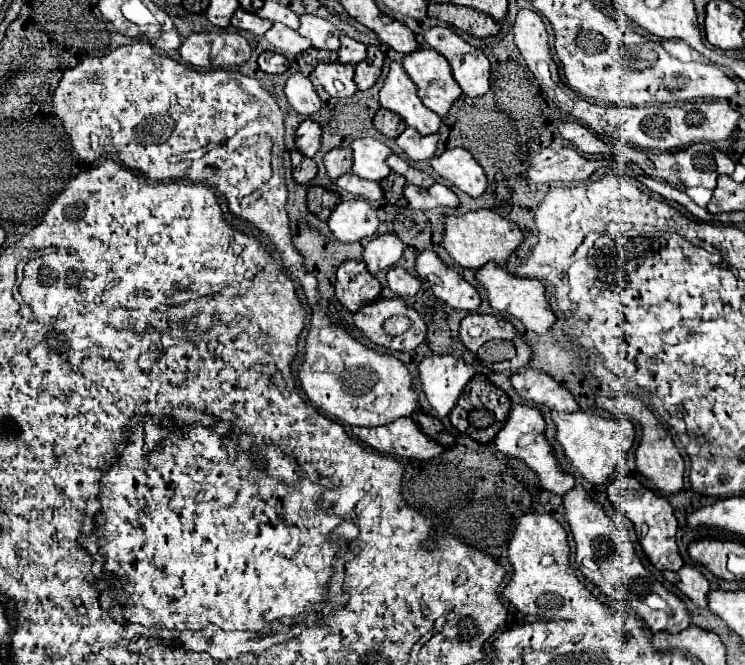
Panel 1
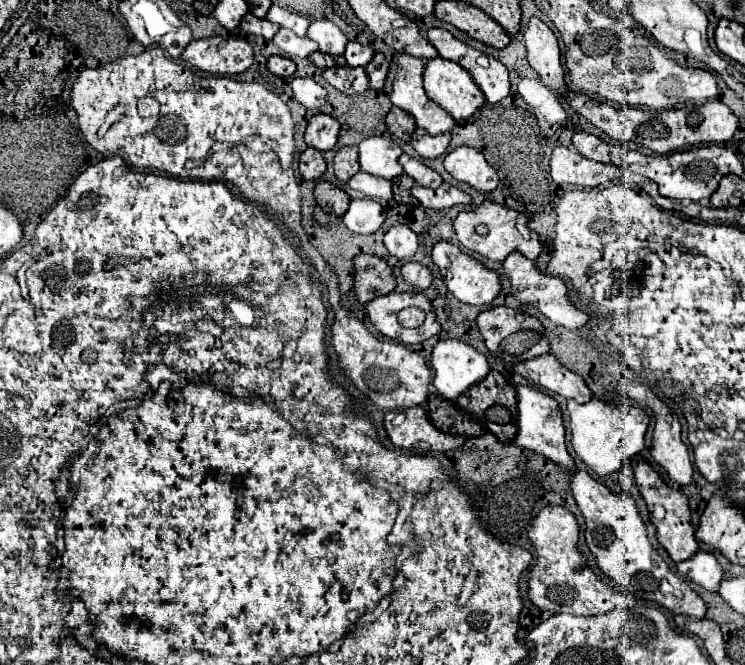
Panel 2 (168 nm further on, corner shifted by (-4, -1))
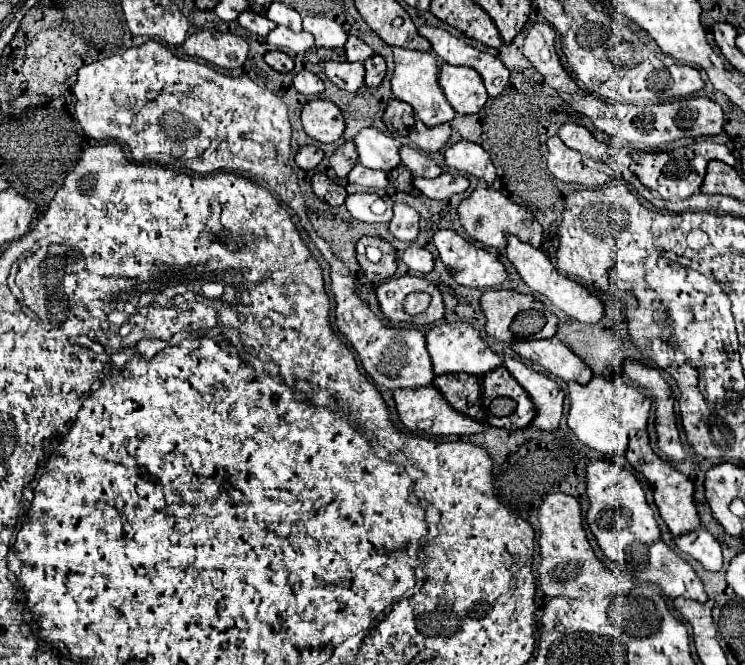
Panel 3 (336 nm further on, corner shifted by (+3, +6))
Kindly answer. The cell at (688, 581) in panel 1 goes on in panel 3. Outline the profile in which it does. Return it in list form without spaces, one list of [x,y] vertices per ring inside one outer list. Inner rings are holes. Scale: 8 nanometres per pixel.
[[[698,527],[682,537],[676,537],[676,545],[682,553],[694,557],[708,571],[720,571],[722,547],[706,527]]]

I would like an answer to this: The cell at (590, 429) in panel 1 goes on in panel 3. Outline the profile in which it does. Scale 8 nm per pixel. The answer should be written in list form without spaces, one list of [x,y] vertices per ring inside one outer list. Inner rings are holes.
[[[594,375],[588,385],[578,385],[576,381],[570,381],[568,387],[570,387],[570,401],[572,401],[568,427],[584,445],[610,455],[624,453],[628,449],[628,435],[632,431],[646,429],[652,399],[640,393],[636,387],[626,385],[620,379],[608,381],[600,375]]]

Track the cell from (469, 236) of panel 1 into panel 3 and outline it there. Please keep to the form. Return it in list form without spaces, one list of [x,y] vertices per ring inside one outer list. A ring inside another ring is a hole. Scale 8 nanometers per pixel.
[[[478,181],[474,193],[460,203],[458,213],[466,233],[486,247],[506,247],[506,235],[516,235],[522,243],[530,243],[534,247],[542,245],[542,225],[536,221],[536,217],[522,205],[504,197],[500,191],[488,187],[484,181]]]

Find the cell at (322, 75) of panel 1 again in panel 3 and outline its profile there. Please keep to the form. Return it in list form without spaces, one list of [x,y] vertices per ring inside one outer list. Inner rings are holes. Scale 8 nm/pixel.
[[[326,61],[324,73],[334,85],[346,91],[358,91],[364,85],[364,65],[362,63]]]

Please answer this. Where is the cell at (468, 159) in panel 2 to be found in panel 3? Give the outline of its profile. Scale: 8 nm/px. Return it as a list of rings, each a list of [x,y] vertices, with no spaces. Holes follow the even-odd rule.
[[[458,141],[450,149],[446,149],[444,157],[450,169],[482,179],[486,181],[486,185],[492,185],[496,179],[496,169],[492,165],[490,155],[472,141]]]

